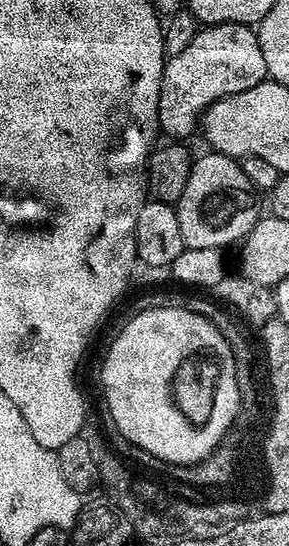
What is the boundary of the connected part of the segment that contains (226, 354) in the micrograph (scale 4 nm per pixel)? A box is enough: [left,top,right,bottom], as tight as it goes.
[102,306,238,467]

